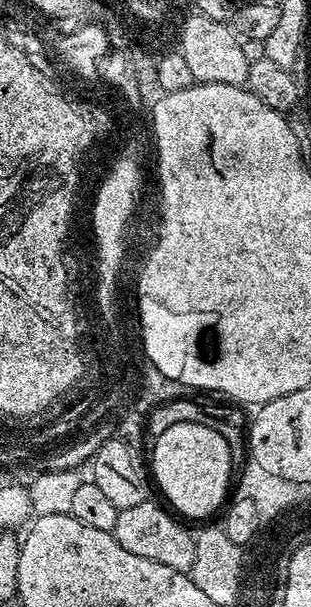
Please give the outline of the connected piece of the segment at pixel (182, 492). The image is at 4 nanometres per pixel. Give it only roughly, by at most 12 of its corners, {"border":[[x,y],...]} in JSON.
{"border":[[208,423],[152,442],[151,479],[186,520],[218,514],[235,471]]}

